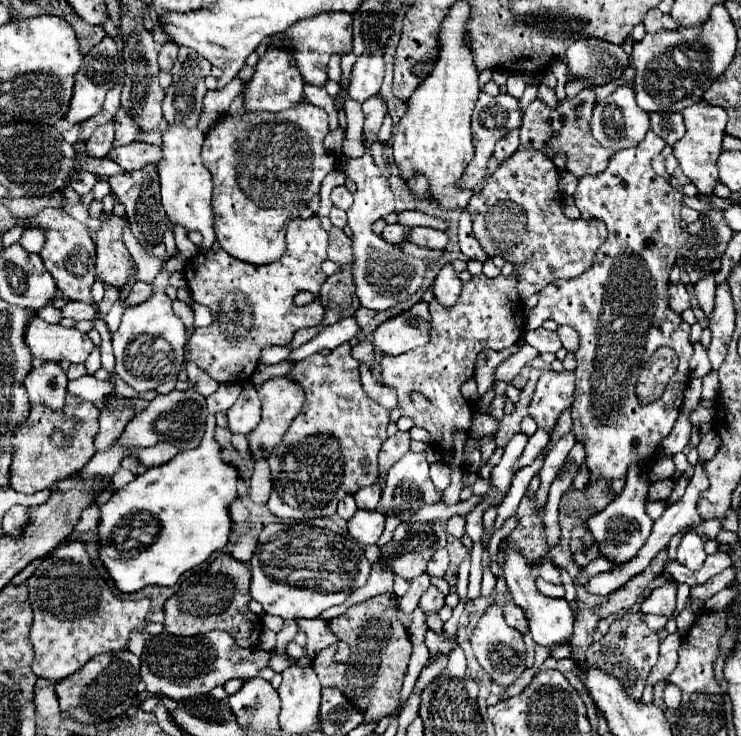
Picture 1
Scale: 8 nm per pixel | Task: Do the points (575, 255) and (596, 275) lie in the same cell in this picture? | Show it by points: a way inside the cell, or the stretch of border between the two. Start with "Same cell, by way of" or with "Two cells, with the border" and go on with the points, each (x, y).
Two cells, with the border (549, 285), (551, 282), (560, 279), (570, 280), (571, 278), (578, 278), (589, 270), (593, 265), (597, 250), (607, 239), (607, 231)

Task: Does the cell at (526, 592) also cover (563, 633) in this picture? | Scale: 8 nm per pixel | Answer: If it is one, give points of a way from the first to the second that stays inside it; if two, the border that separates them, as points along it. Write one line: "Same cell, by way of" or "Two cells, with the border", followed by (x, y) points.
Same cell, by way of (541, 618)

